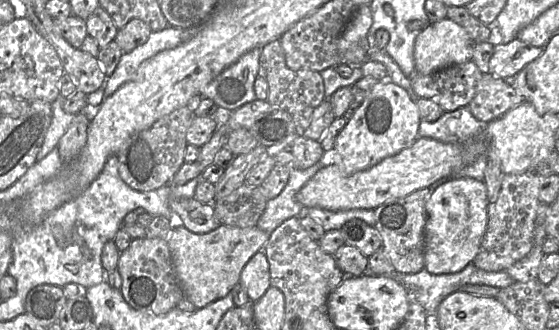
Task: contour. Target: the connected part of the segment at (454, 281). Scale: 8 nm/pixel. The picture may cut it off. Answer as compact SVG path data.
M470 263L456 273L431 274L425 268L414 274L396 274L408 291L411 302L420 304L427 313L435 313L440 302L465 285L488 285L505 288L515 280L506 271L489 272Z

